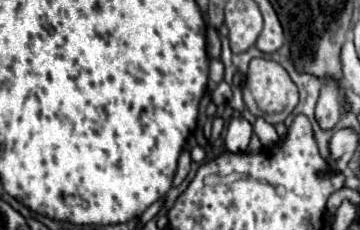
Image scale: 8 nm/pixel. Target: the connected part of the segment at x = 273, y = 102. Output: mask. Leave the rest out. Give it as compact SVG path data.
M252 59L250 61L248 73L246 73L246 81L242 85L242 93L244 93L244 103L248 105L248 111L254 117L266 119L272 125L284 123L286 117L298 105L298 89L294 85L294 81L282 69L282 65L272 61L272 59Z

